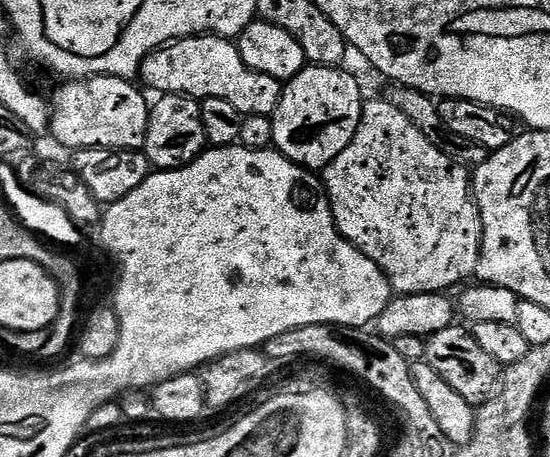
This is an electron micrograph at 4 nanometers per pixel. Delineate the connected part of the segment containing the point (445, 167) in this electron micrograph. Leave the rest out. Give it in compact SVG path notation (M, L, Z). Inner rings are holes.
M388 100L362 105L361 123L351 144L325 166L323 181L337 231L363 256L375 260L397 294L449 292L452 286L460 287L476 275L481 255L481 217L473 200L470 171L452 162Z

